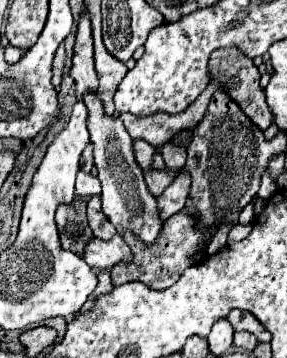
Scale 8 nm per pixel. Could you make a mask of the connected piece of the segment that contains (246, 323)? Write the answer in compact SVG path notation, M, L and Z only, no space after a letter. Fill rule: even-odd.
M231 310L229 312L229 316L227 316L227 320L233 324L233 328L239 332L239 330L247 330L247 332L251 332L251 334L255 334L255 338L259 340L259 342L269 342L271 340L271 334L263 328L263 324L251 314L251 312L247 312L247 310Z

